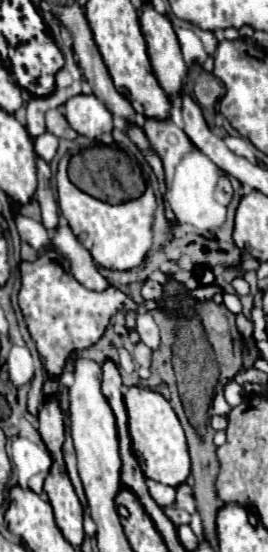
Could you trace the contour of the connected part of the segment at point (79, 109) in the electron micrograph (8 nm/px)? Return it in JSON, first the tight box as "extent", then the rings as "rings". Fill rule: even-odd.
{"extent":[64,94,112,140],"rings":[[[78,94],[70,98],[64,104],[64,116],[78,134],[90,140],[112,130],[112,114],[96,96]]]}

